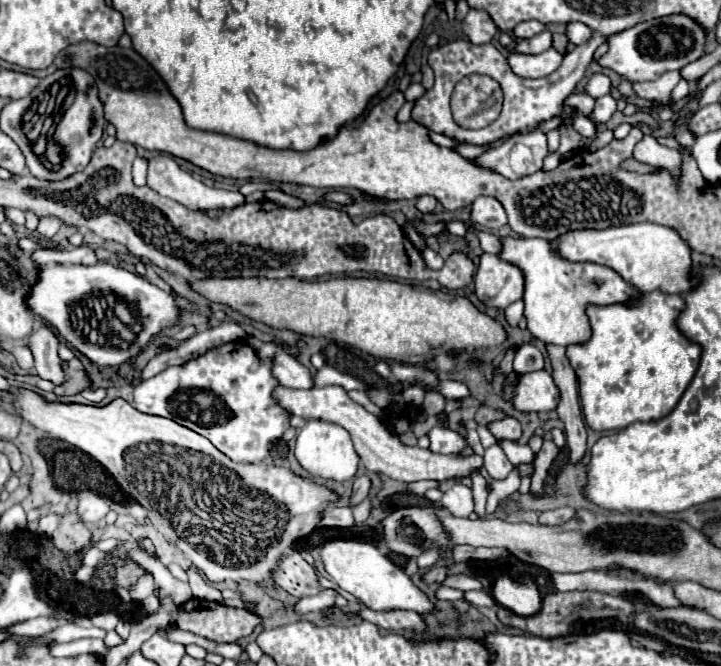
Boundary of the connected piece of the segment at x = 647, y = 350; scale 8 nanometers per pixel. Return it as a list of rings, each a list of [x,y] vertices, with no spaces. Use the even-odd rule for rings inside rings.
[[[645,294],[633,306],[611,304],[611,306],[591,306],[587,316],[591,320],[593,336],[587,344],[567,346],[567,358],[579,378],[581,406],[587,426],[593,430],[619,430],[633,422],[653,422],[661,420],[675,408],[679,394],[685,392],[695,368],[699,366],[701,348],[689,342],[677,328],[677,316],[683,310],[683,300],[677,294]]]

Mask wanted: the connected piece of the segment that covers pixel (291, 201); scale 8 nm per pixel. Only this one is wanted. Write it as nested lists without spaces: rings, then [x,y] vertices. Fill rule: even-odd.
[[[277,190],[265,192],[265,198],[271,200],[271,202],[275,202],[275,204],[287,206],[287,208],[301,208],[303,206],[303,200],[301,198],[295,198],[295,196],[289,196],[285,192],[277,192]]]

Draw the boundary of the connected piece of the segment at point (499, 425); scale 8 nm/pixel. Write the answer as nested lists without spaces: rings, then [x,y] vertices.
[[[505,416],[501,420],[493,420],[487,424],[487,430],[497,438],[497,440],[503,440],[503,438],[509,438],[509,440],[517,440],[521,436],[521,424],[517,418],[513,416]]]

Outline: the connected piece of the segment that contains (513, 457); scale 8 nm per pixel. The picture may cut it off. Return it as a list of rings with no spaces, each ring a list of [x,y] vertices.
[[[504,440],[501,445],[507,458],[514,466],[523,463],[529,464],[533,461],[533,452],[527,444],[520,445],[513,441]]]

